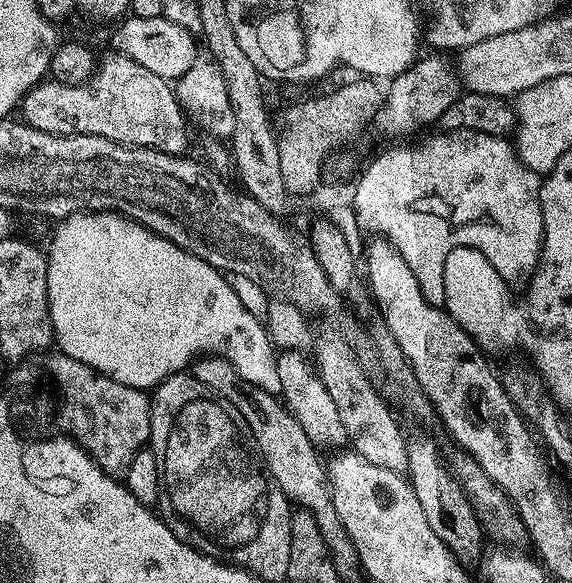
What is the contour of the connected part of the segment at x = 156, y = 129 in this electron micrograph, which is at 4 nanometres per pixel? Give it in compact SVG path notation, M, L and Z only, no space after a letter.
M112 54L105 61L96 65L90 83L79 86L67 86L56 82L36 84L21 99L19 116L24 123L35 130L50 132L56 136L102 136L114 140L116 144L130 144L133 148L155 148L172 156L182 155L189 144L189 136L185 133L186 113L177 103L177 93L170 81L159 74L151 74L147 66L139 66L131 58L120 54Z

